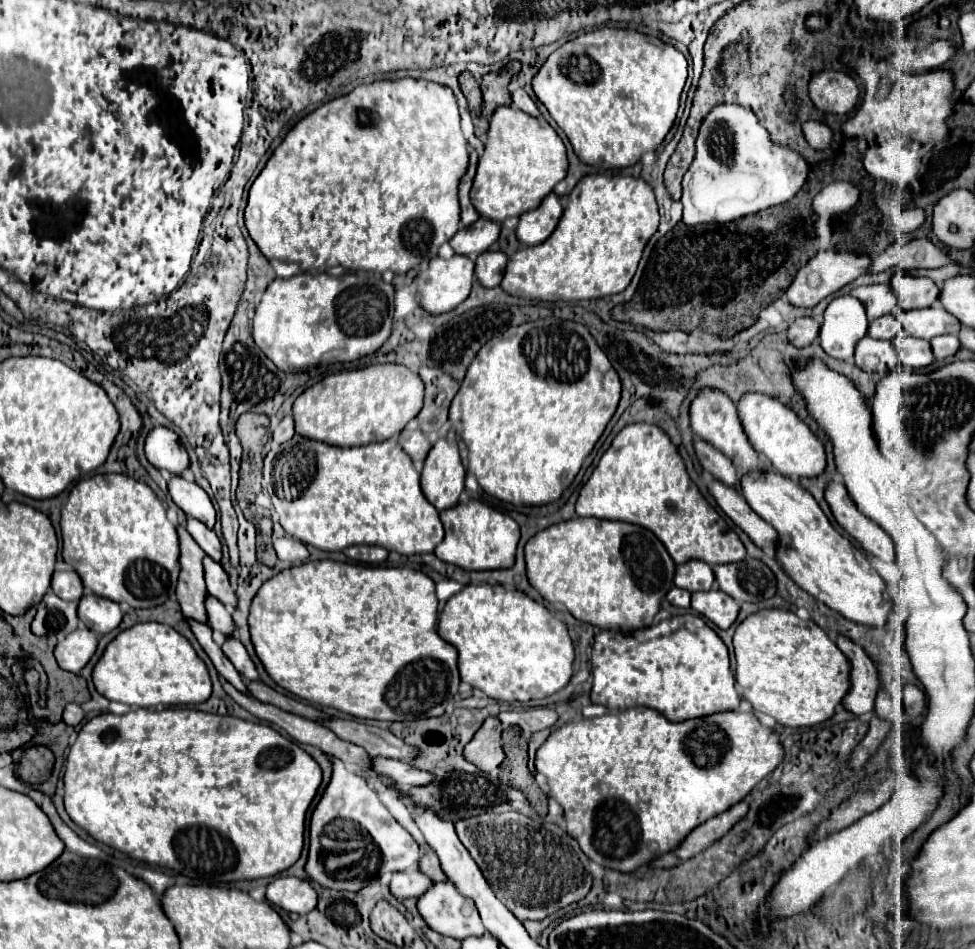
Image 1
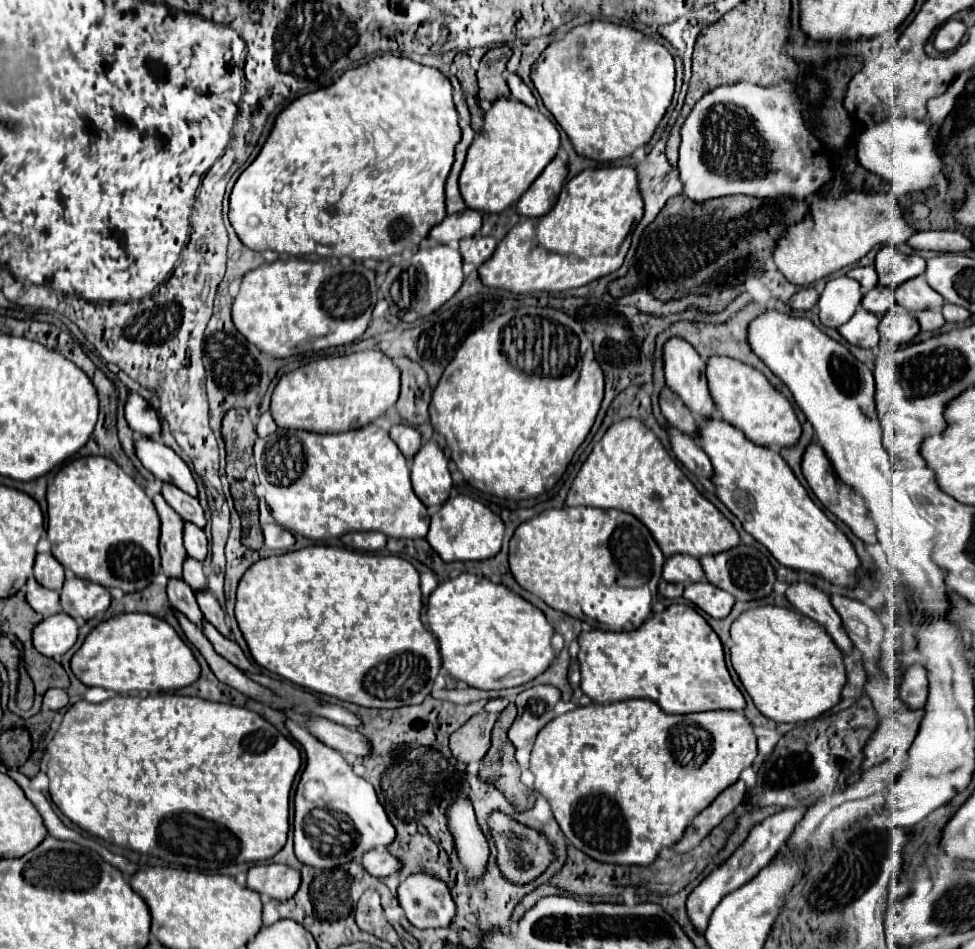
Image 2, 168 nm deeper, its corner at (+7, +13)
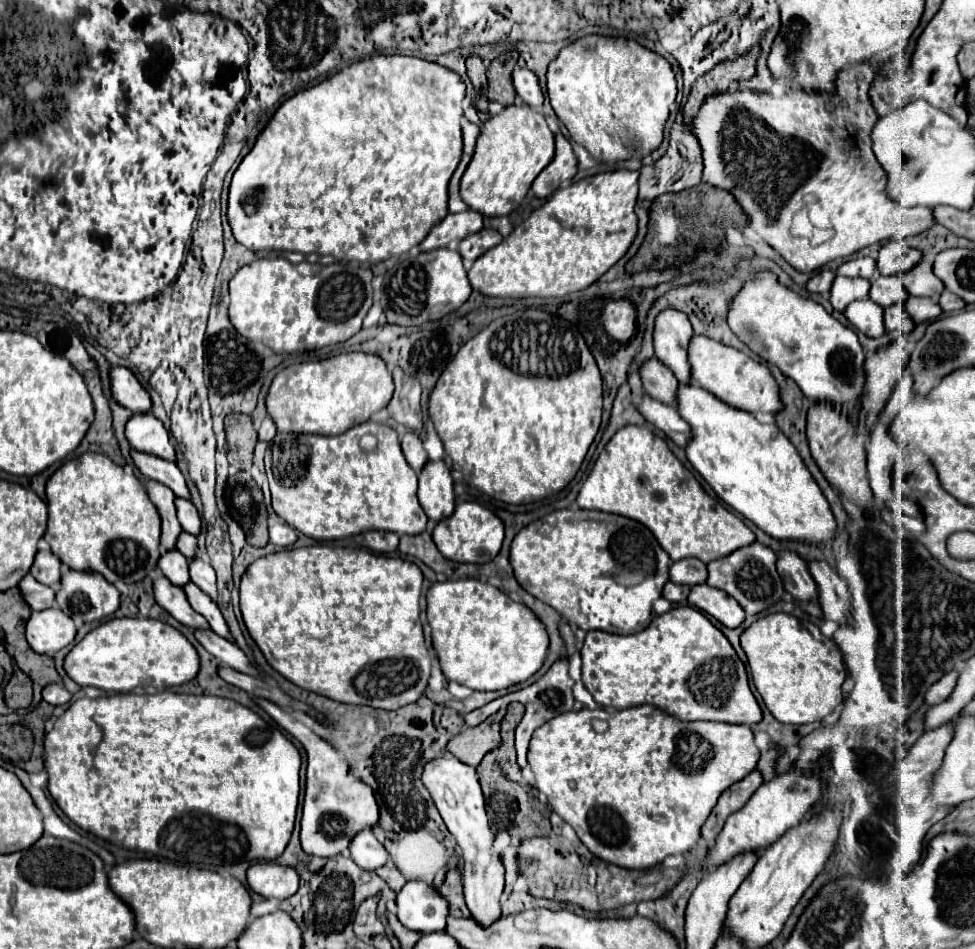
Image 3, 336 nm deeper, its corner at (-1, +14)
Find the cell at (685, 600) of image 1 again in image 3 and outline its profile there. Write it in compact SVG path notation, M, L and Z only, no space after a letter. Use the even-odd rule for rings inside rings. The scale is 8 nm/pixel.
M667 583L665 589L663 589L663 597L671 603L685 603L687 597L689 597L689 589L687 585L677 585L677 583Z

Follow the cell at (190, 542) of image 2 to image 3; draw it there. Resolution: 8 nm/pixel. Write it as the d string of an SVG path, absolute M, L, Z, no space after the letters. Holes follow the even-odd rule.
M175 499L175 505L177 505L177 517L179 517L183 531L193 533L197 537L201 533L201 517L199 517L195 505L187 499Z

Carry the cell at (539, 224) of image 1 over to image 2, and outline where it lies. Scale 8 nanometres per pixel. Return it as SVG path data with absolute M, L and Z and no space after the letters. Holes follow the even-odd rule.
M553 158L547 168L537 176L537 180L529 186L529 190L519 198L517 212L521 216L537 218L551 210L551 196L553 202L557 200L563 180L567 176L567 164L559 158Z

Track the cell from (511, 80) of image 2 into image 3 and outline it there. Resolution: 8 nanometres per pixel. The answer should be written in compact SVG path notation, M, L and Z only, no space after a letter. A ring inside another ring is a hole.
M517 67L513 71L513 85L515 85L515 91L523 99L525 105L529 105L533 109L541 109L541 105L543 105L543 93L541 93L539 81L537 81L537 77L535 77L533 71Z

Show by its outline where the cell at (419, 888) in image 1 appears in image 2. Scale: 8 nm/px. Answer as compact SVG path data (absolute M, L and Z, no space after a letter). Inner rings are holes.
M373 848L373 850L365 852L361 856L361 864L375 878L397 874L399 872L399 866L401 866L397 862L397 858L393 858L387 850L381 850L381 848Z

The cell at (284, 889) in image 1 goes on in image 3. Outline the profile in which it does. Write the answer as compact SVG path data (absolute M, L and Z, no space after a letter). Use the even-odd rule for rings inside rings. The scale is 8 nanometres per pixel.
M261 861L251 865L247 871L247 881L255 893L275 899L291 897L299 889L299 873L293 867L273 861Z

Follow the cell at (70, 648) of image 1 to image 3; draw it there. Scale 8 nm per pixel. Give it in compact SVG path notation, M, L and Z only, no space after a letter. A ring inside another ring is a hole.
M57 607L33 613L27 621L27 641L33 651L41 655L55 655L59 649L71 645L75 635L77 627L73 619Z

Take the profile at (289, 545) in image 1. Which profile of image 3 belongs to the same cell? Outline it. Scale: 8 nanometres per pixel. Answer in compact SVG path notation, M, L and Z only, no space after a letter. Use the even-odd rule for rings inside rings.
M277 523L277 525L269 527L269 537L271 537L271 543L275 543L279 547L291 547L297 541L295 529L285 523Z

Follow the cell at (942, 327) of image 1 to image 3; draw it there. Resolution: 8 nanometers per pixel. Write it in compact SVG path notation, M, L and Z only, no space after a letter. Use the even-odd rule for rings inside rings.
M921 259L921 263L913 267L909 273L901 275L901 279L903 279L907 293L913 297L939 299L939 295L945 291L945 285L941 279L935 277L933 265L929 259Z

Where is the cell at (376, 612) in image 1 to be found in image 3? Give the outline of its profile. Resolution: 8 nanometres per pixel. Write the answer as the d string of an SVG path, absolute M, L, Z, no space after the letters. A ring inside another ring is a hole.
M327 545L285 549L247 567L239 591L241 613L267 663L297 687L341 703L399 709L417 701L431 677L431 657L419 619L421 583L419 567L399 557Z

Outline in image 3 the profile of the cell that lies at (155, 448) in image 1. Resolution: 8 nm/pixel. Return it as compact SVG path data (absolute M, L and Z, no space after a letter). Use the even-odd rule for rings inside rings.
M125 367L111 369L111 391L113 397L131 413L149 413L151 411L151 397L137 381L137 377Z

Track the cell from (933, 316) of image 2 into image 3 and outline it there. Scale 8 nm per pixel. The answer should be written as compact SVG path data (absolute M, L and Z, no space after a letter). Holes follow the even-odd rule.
M909 297L905 301L905 309L907 309L909 317L917 325L919 323L927 323L927 321L935 321L943 313L943 309L939 307L937 301L933 301L933 299L921 299L921 297Z

